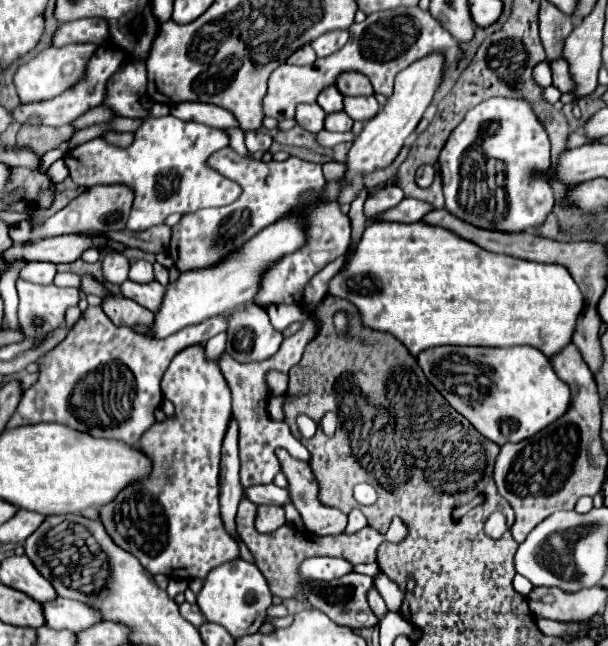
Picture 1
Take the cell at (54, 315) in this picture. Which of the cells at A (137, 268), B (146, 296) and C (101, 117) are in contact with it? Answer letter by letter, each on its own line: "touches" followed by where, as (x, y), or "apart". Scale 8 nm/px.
A: apart
B: apart
C: apart

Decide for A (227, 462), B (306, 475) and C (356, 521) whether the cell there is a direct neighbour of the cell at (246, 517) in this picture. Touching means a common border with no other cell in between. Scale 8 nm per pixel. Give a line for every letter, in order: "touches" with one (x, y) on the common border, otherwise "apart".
A: touches (234, 518)
B: touches (324, 535)
C: touches (355, 532)

